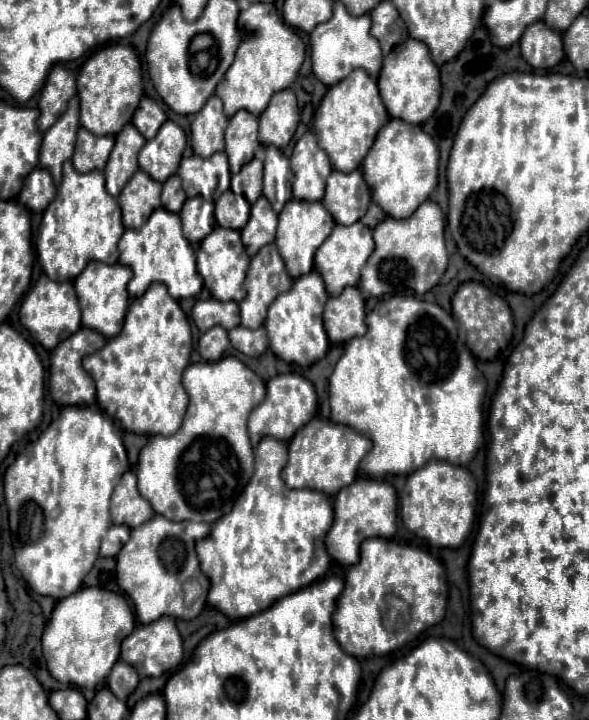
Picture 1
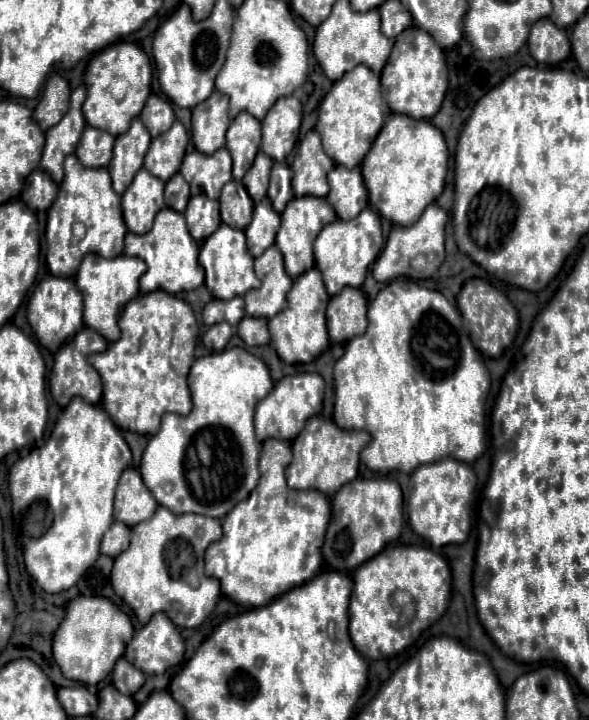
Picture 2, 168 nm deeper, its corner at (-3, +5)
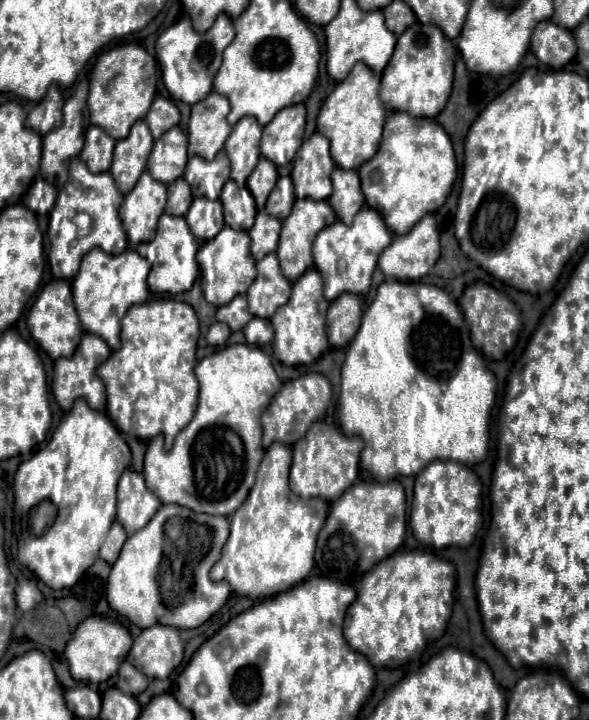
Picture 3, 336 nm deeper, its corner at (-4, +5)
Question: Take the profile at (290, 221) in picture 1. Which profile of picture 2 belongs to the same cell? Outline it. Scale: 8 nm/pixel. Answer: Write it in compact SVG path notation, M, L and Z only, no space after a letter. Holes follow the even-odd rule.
M295 197L287 203L285 211L281 213L281 227L277 231L277 239L275 239L275 245L279 247L279 251L283 253L283 259L285 259L285 267L287 267L287 273L295 279L299 277L303 271L311 269L315 265L313 261L313 241L315 237L319 235L319 231L335 221L335 211L333 207L327 203L327 199L323 197Z

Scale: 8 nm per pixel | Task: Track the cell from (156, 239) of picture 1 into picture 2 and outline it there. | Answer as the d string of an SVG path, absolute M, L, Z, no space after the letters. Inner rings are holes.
M163 207L157 213L151 231L147 231L143 235L129 231L125 235L125 255L139 257L147 265L147 271L139 279L141 293L155 291L155 287L163 287L163 291L171 291L171 293L193 291L193 289L201 287L205 281L205 271L197 263L199 243L189 235L183 213L171 211L169 207Z

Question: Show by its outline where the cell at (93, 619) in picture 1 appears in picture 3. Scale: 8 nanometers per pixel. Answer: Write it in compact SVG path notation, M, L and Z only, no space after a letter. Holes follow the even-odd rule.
M88 617L74 631L70 643L66 645L64 655L68 659L70 673L74 679L86 681L86 683L102 683L102 681L108 681L112 675L116 675L130 647L132 647L132 635L126 627L102 617Z

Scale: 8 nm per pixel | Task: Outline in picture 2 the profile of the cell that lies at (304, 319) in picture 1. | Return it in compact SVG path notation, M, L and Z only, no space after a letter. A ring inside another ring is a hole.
M319 269L305 271L293 281L287 293L287 307L269 319L271 345L285 363L311 363L329 347L329 333L325 325L325 309L329 303L329 293L323 285Z

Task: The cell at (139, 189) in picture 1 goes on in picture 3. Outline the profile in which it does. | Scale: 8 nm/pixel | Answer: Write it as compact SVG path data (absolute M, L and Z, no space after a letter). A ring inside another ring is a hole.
M144 171L136 183L136 187L124 197L120 207L120 219L128 233L130 247L138 247L140 243L148 243L154 239L156 223L166 207L166 185L152 179L148 171Z

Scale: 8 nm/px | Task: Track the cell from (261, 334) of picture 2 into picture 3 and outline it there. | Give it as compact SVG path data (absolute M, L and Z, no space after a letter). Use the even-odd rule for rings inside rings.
M254 317L248 327L244 327L244 337L250 345L268 345L274 339L274 331L268 319Z

